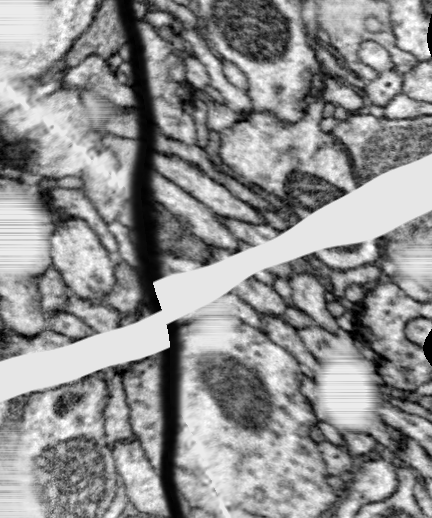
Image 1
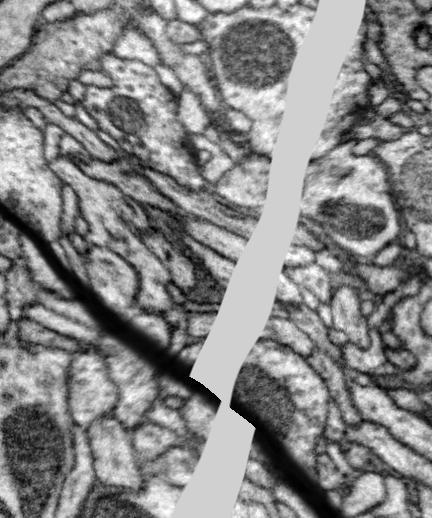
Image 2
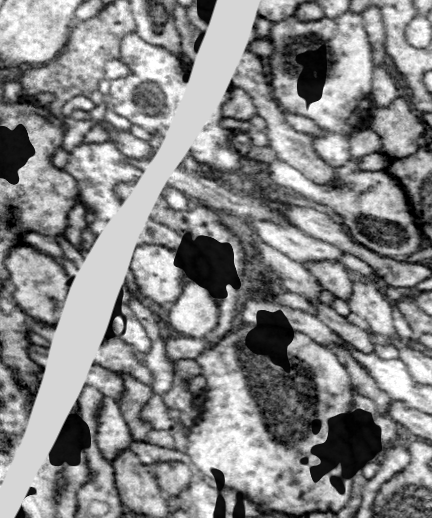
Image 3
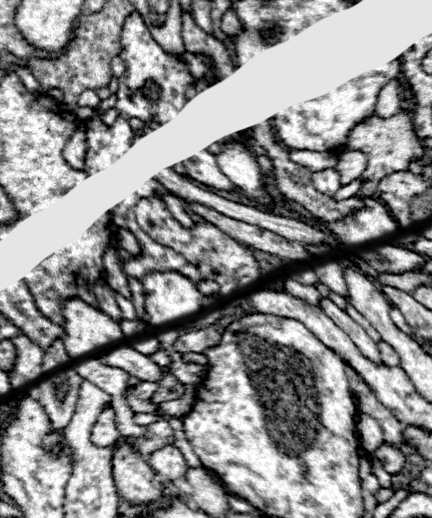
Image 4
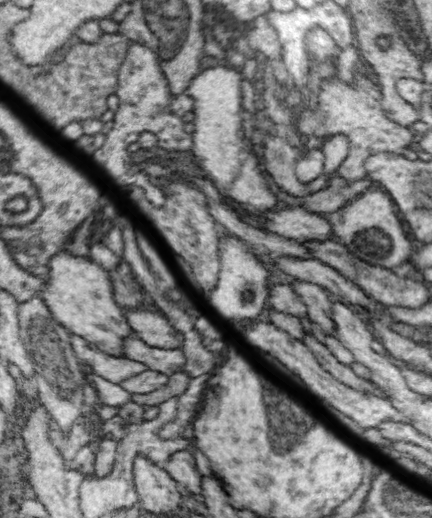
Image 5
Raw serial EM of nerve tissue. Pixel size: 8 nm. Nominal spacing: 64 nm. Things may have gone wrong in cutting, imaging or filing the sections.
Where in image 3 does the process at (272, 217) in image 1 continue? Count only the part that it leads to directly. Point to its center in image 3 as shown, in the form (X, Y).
(351, 262)

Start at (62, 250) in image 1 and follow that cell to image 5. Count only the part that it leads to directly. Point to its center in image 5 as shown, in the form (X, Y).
(80, 295)

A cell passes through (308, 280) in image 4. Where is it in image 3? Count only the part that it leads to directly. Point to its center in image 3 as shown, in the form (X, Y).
(298, 279)

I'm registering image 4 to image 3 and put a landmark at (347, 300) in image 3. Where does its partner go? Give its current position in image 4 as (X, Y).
(334, 284)

